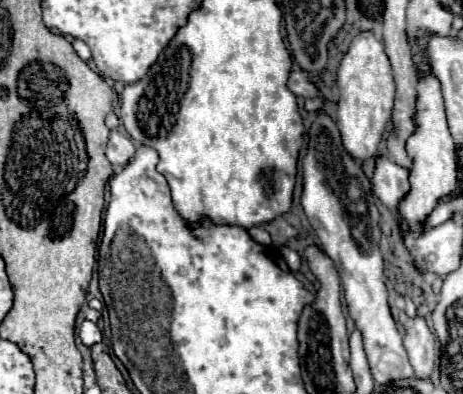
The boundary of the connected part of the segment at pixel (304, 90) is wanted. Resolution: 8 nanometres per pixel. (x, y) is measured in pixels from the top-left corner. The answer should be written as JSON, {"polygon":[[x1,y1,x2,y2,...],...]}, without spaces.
{"polygon":[[293,69,289,73,287,89,297,97,317,97,317,87,307,79,307,73,303,73,301,69]]}

